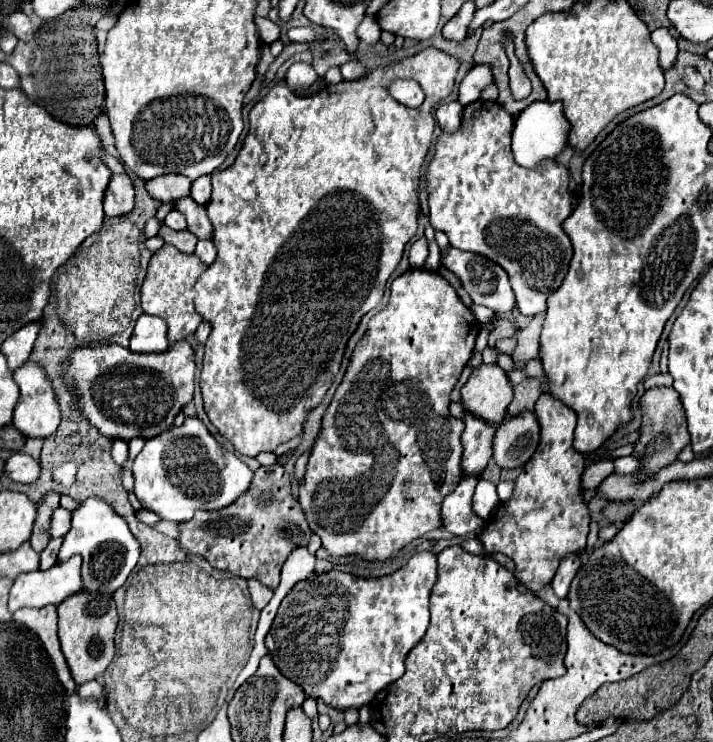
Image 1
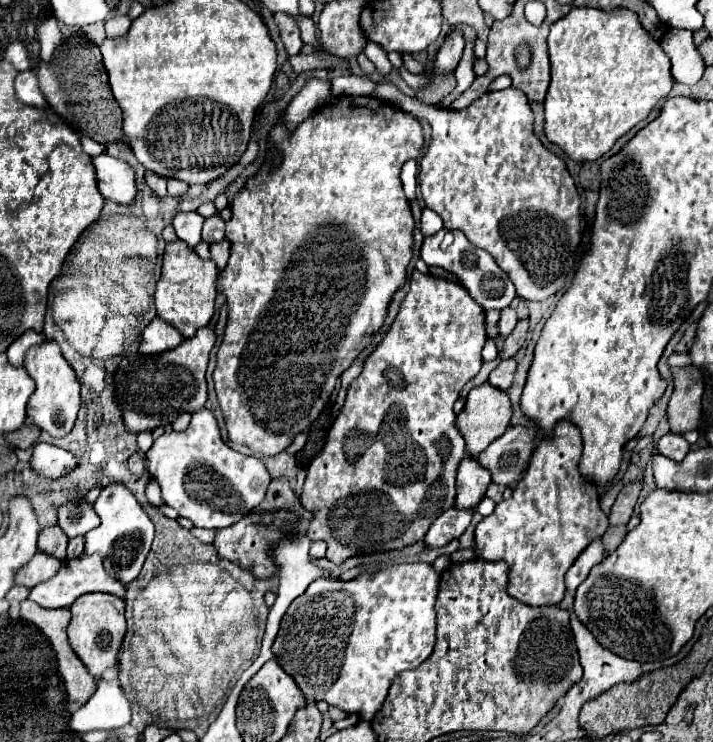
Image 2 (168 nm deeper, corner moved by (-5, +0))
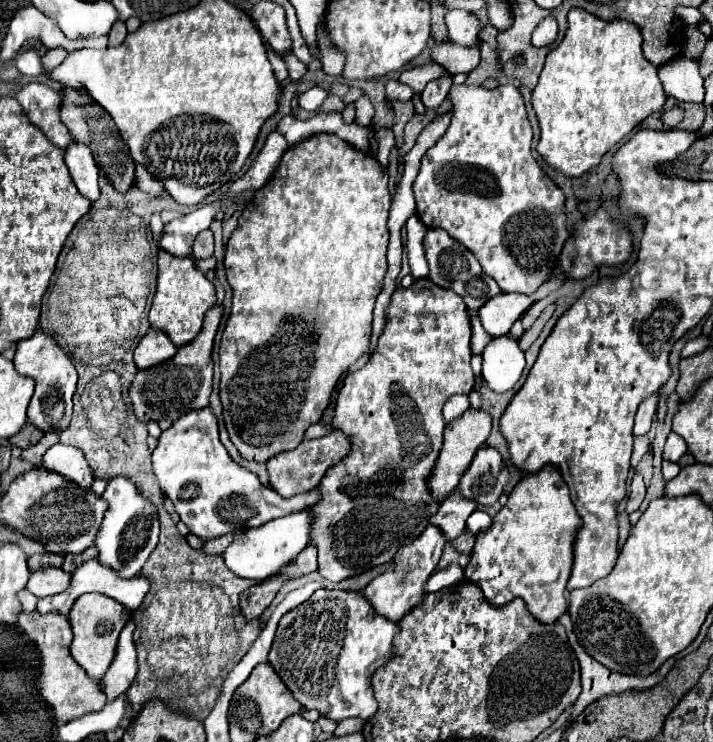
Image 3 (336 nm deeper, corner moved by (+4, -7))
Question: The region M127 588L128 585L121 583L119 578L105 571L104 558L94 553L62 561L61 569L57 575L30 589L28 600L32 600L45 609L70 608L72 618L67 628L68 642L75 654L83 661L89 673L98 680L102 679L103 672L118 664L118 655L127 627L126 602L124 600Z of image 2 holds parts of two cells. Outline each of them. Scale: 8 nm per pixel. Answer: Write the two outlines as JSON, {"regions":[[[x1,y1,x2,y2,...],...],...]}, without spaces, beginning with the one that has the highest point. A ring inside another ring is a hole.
{"regions":[[[94,553,62,561,57,575,30,589,28,600,32,600,45,609,56,610,56,608,70,608,77,598,88,593,109,593,124,599,127,588,128,585,121,583,119,578,105,571,104,558]],[[109,593,83,594,70,606,71,621,67,628,68,642,83,661,89,673,98,679,108,668,118,664,118,655,126,633,126,602]]]}

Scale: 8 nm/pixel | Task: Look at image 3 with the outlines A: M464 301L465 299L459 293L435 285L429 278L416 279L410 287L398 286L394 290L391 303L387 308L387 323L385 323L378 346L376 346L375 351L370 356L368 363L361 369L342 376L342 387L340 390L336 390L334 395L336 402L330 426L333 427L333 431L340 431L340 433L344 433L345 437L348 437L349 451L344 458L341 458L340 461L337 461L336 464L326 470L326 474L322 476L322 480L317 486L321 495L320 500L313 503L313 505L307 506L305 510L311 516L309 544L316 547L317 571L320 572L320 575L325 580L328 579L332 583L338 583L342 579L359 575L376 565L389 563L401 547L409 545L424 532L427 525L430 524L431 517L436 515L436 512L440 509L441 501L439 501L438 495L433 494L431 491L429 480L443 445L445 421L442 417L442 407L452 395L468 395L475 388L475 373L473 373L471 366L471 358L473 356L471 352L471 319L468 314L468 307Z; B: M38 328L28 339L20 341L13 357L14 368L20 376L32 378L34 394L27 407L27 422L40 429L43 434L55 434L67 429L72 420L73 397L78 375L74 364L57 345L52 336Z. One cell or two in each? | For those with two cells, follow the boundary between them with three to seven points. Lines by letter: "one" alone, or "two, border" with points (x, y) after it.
A: one
B: one

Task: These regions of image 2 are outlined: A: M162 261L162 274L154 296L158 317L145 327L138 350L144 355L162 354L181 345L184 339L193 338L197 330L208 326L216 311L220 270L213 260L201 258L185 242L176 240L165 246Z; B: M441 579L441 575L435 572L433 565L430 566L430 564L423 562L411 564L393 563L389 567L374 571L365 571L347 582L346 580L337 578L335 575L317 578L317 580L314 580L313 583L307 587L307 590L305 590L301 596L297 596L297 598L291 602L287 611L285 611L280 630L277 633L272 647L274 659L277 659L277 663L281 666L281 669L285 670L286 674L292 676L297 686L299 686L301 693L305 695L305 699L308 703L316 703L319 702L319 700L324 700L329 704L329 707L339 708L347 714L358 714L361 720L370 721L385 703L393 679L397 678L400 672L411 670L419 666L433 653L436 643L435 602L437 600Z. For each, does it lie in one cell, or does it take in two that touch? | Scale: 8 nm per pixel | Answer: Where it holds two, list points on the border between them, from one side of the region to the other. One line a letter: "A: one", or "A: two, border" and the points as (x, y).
A: two, border (158, 317), (170, 323), (184, 338)
B: one

